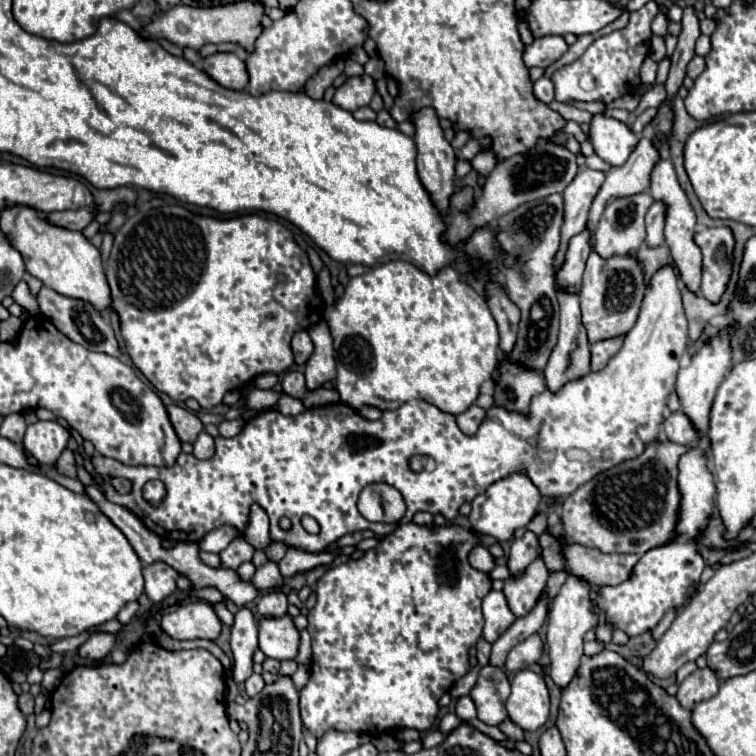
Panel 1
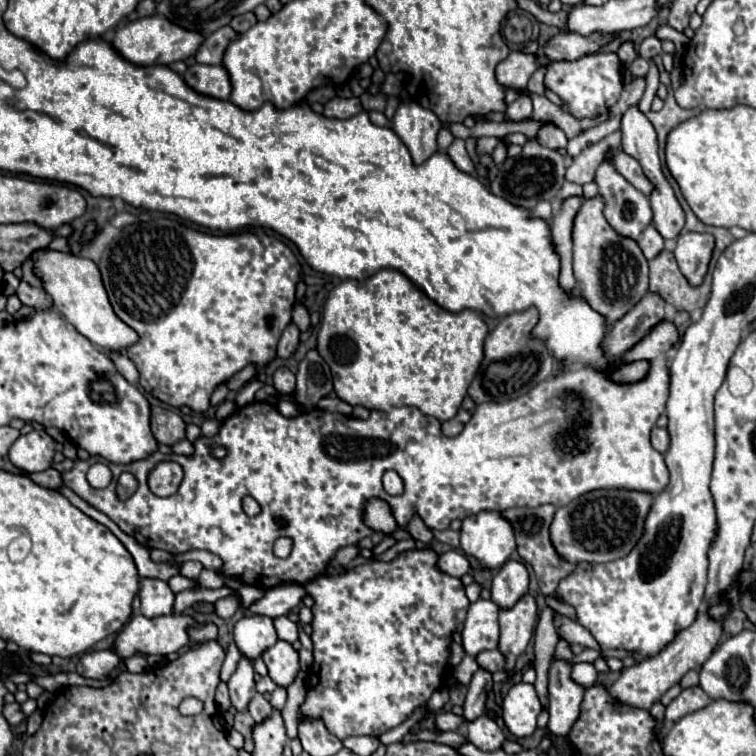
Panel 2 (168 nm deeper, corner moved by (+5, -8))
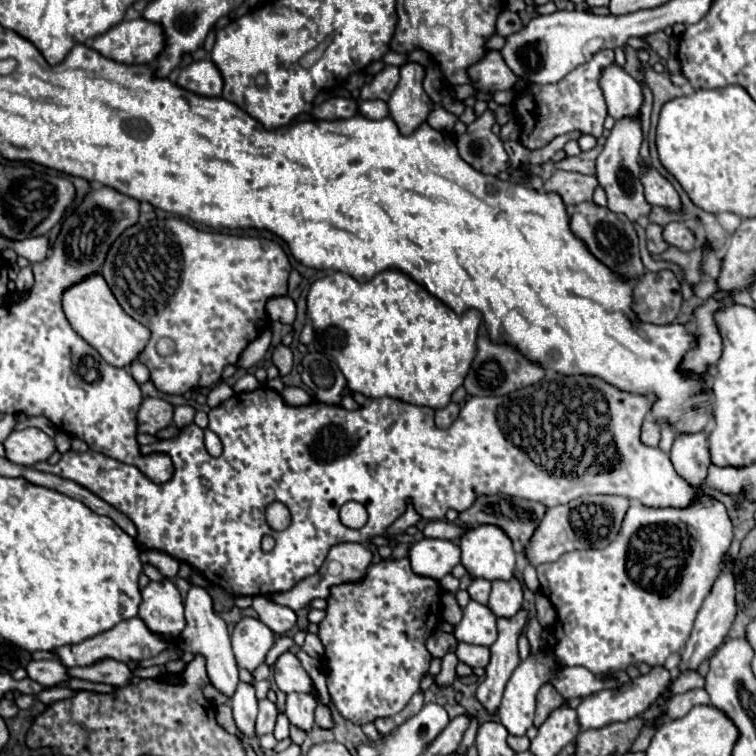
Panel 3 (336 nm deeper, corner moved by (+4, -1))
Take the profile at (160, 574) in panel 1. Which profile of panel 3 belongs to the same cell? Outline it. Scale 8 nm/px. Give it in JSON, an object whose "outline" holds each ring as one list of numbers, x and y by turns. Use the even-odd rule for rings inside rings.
{"outline":[[171,580,149,582,141,592,139,616,149,624,149,630,173,640,179,638,185,628,183,600,177,586]]}

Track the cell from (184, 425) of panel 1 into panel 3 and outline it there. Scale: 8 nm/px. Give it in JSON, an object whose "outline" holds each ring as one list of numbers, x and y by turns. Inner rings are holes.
{"outline":[[145,398,139,414,137,414,137,422,139,422,139,432,147,432,147,434,157,434,159,430,167,428,173,424,173,406,161,398]]}

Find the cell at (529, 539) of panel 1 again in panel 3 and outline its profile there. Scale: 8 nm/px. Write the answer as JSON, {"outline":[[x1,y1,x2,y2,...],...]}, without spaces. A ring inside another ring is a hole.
{"outline":[[517,576,511,580,493,580,491,582,491,596,489,596,489,608,495,616,509,618,513,616,523,602,523,588]]}

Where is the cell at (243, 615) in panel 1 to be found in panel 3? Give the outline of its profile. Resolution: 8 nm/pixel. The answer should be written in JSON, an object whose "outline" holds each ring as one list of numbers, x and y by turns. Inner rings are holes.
{"outline":[[239,682,233,698,231,698,233,718,237,724,237,730,243,736,255,734,255,718,257,718,257,696,253,684]]}

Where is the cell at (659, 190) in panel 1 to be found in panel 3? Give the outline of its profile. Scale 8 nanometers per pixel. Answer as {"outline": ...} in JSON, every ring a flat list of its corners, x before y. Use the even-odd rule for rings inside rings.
{"outline":[[613,64,611,68,603,70,601,88,605,94,609,114,615,120,639,116,643,106,643,90,623,68]]}

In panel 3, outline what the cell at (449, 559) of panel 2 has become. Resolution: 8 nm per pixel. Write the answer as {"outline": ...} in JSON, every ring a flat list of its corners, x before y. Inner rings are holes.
{"outline":[[423,538,409,550,413,572,419,576,433,576,441,580,461,562,461,548,449,540]]}

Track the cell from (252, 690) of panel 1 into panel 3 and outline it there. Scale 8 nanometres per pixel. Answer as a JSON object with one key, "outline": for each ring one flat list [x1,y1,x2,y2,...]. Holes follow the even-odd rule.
{"outline":[[263,698,259,700,259,714,257,714,257,734,263,736,263,734,269,734,273,732,273,726,275,726,275,718,277,718,277,708,271,700]]}

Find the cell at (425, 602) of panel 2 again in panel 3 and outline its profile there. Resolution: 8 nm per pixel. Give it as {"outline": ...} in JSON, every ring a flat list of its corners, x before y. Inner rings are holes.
{"outline":[[409,558,381,560,371,564,359,582,345,582,331,588,325,618,319,624,317,636,325,646,323,670,327,688,333,706,345,720,363,726,377,718,393,716,405,708,415,692,419,692,419,682,429,672,431,664,431,654,425,642,441,620,441,594,443,588,439,580,415,574]]}

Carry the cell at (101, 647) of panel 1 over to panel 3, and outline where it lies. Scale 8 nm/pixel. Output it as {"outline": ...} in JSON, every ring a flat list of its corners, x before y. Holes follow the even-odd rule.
{"outline":[[99,660,91,666,77,666,71,668,69,674,73,678,83,678,83,680,91,680,91,682,103,682,103,684,111,684,111,686,125,686,131,678,131,670,127,668,127,664,121,664,119,660]]}

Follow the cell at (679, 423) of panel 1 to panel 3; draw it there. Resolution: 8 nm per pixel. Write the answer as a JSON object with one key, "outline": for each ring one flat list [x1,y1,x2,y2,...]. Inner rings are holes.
{"outline":[[647,418,643,422,643,428,641,428,641,440,643,444,647,446,659,446,659,440,661,440,661,432,659,432,659,426,653,418]]}

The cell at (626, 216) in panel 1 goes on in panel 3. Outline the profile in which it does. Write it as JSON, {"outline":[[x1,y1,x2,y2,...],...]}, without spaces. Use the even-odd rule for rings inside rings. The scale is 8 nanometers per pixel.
{"outline":[[637,118,617,120,601,154,597,156,597,180,607,194,607,208,615,214,625,214,631,222,637,222,641,216,649,216,651,204,643,196,641,186,641,168,639,168,639,146,641,146,641,126]]}

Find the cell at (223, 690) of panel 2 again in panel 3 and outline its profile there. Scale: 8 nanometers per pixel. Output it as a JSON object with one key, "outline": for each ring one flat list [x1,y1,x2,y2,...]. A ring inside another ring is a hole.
{"outline":[[191,586,187,600,185,600,185,630,181,632,179,638,179,648,181,650,193,650,195,654,203,654,207,658,207,674,211,684,221,690,225,696,233,696,237,684,239,684,239,674,237,674,237,662,231,650,231,640,229,640,229,630,223,618,219,618,213,612,213,604,211,598,207,594,205,588,199,586]]}

